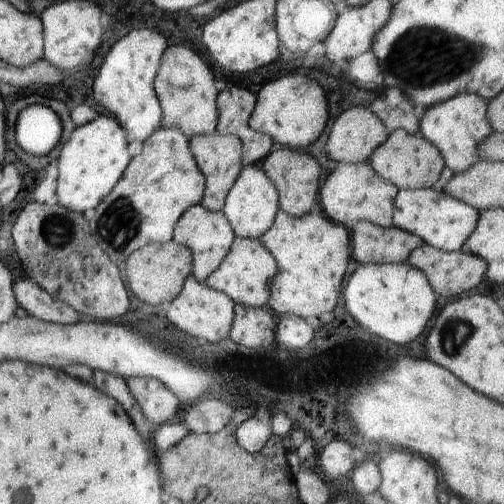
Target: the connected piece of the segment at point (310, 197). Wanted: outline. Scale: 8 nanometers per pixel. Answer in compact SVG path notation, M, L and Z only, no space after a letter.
M278 148L278 150L269 152L259 165L276 187L280 211L296 216L296 218L302 218L318 206L322 170L320 164L312 156L302 154L298 150L290 150L290 148Z

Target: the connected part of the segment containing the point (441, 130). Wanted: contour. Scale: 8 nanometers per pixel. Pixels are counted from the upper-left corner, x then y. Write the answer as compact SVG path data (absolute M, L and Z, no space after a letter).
M464 92L427 108L420 118L420 134L430 141L442 154L445 166L455 174L468 170L478 161L478 146L484 142L493 128L486 118L487 101L478 94Z

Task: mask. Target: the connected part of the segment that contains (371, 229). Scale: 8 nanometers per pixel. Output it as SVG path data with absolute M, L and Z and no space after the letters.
M358 221L351 235L351 256L362 264L368 263L407 263L410 253L418 246L422 246L423 240L415 234L400 230L394 226L382 228L368 221Z

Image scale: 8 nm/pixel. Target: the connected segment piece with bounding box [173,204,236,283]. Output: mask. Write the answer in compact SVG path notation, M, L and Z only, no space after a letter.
M201 204L190 206L175 224L173 240L187 246L193 256L193 275L201 283L220 266L220 263L228 252L236 236L230 222L223 211L212 212L206 210Z

